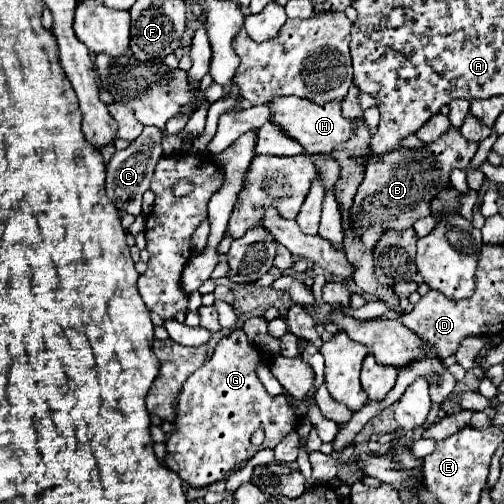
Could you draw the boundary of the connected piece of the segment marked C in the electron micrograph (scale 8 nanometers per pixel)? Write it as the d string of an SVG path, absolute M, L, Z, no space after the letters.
M146 126L142 130L142 134L126 148L120 150L112 156L108 168L106 168L106 196L114 202L114 206L118 210L124 210L128 214L138 216L140 214L140 204L142 204L142 194L150 188L152 176L154 176L154 168L162 156L162 132L160 130L152 130L150 126Z

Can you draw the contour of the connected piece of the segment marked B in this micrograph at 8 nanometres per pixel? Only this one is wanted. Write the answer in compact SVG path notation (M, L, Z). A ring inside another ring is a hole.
M450 128L440 140L424 146L422 150L406 150L398 148L390 152L382 162L370 164L364 176L364 184L360 184L360 192L356 192L356 200L352 202L352 232L360 238L366 250L374 250L378 238L386 230L406 230L416 220L430 214L430 200L438 194L438 190L450 184L452 168L468 168L468 162L476 154L478 144L464 140L464 136Z

